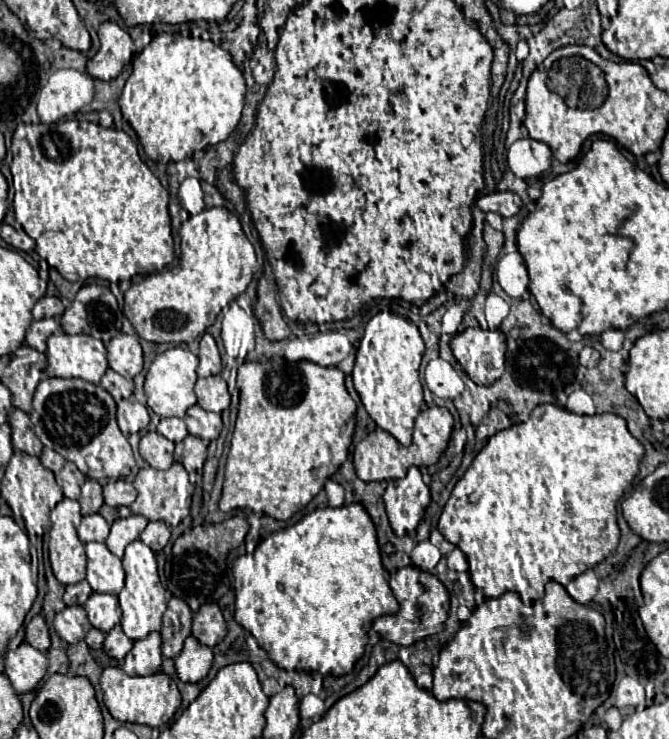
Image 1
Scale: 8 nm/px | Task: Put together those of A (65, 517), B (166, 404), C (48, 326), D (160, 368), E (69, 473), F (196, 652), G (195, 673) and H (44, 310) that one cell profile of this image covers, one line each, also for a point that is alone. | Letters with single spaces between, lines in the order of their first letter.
A
B D
C
E
F G
H

